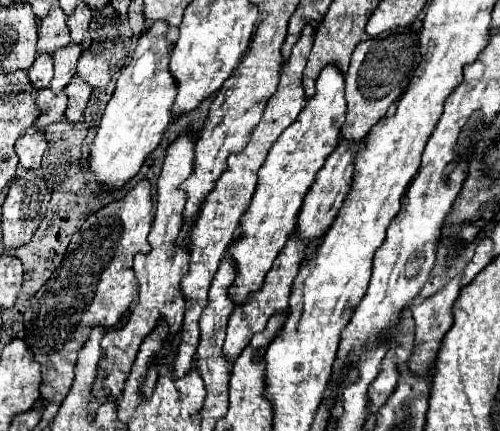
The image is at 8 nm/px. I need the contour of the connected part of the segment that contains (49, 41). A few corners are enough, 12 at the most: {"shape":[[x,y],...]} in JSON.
{"shape":[[50,8],[38,22],[38,52],[54,54],[70,42],[66,16]]}

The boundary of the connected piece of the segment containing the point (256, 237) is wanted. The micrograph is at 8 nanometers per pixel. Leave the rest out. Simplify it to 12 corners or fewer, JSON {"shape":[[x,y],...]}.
{"shape":[[328,64],[268,152],[230,248],[242,304],[262,286],[346,118]]}

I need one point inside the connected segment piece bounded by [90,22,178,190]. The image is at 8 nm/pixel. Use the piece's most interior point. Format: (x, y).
(138, 113)

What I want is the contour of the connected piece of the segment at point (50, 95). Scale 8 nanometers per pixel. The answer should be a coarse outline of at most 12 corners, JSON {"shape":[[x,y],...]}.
{"shape":[[44,88],[36,96],[38,130],[64,118],[66,92]]}

